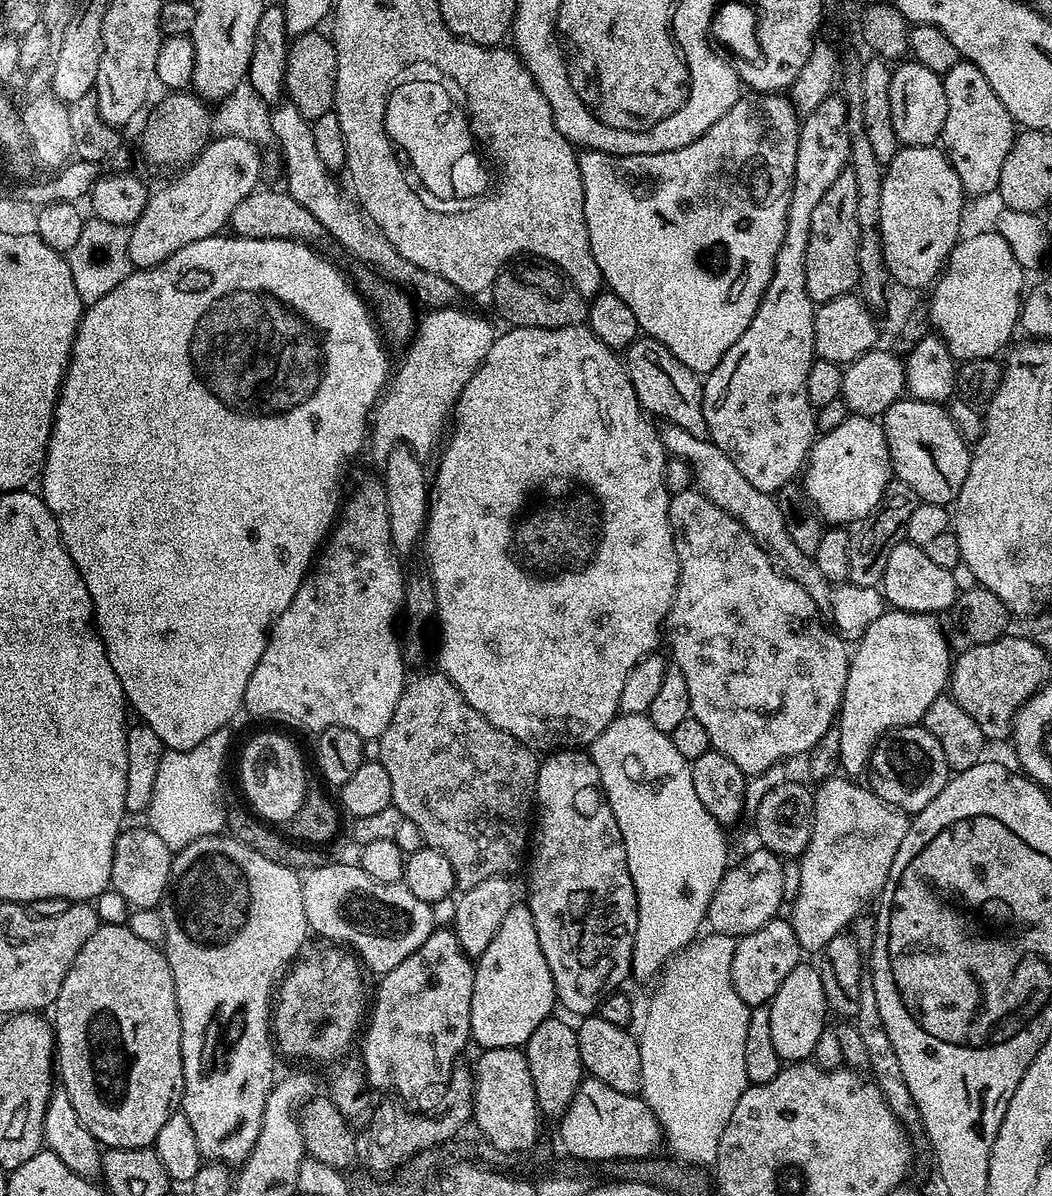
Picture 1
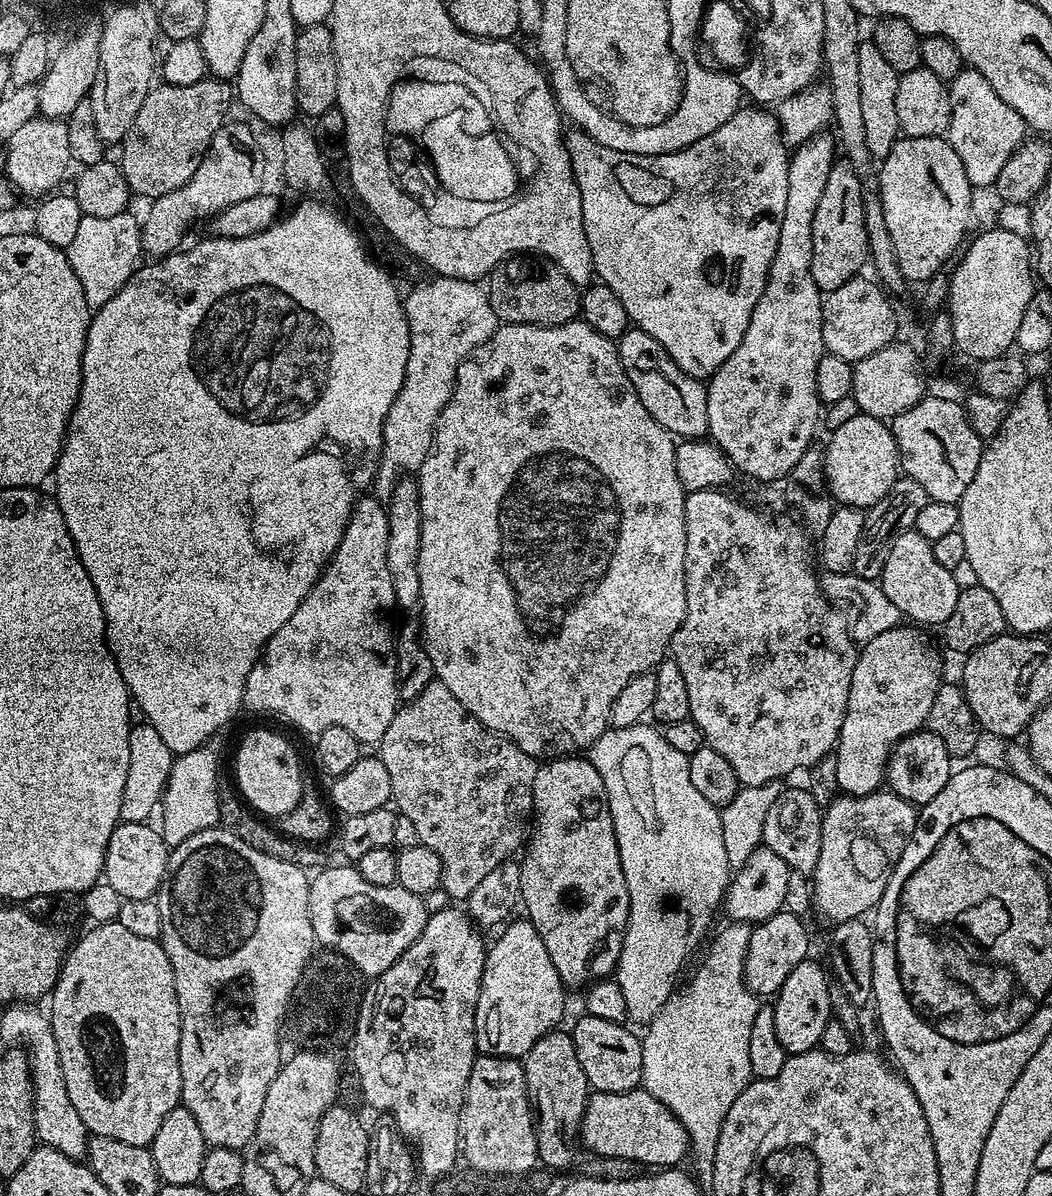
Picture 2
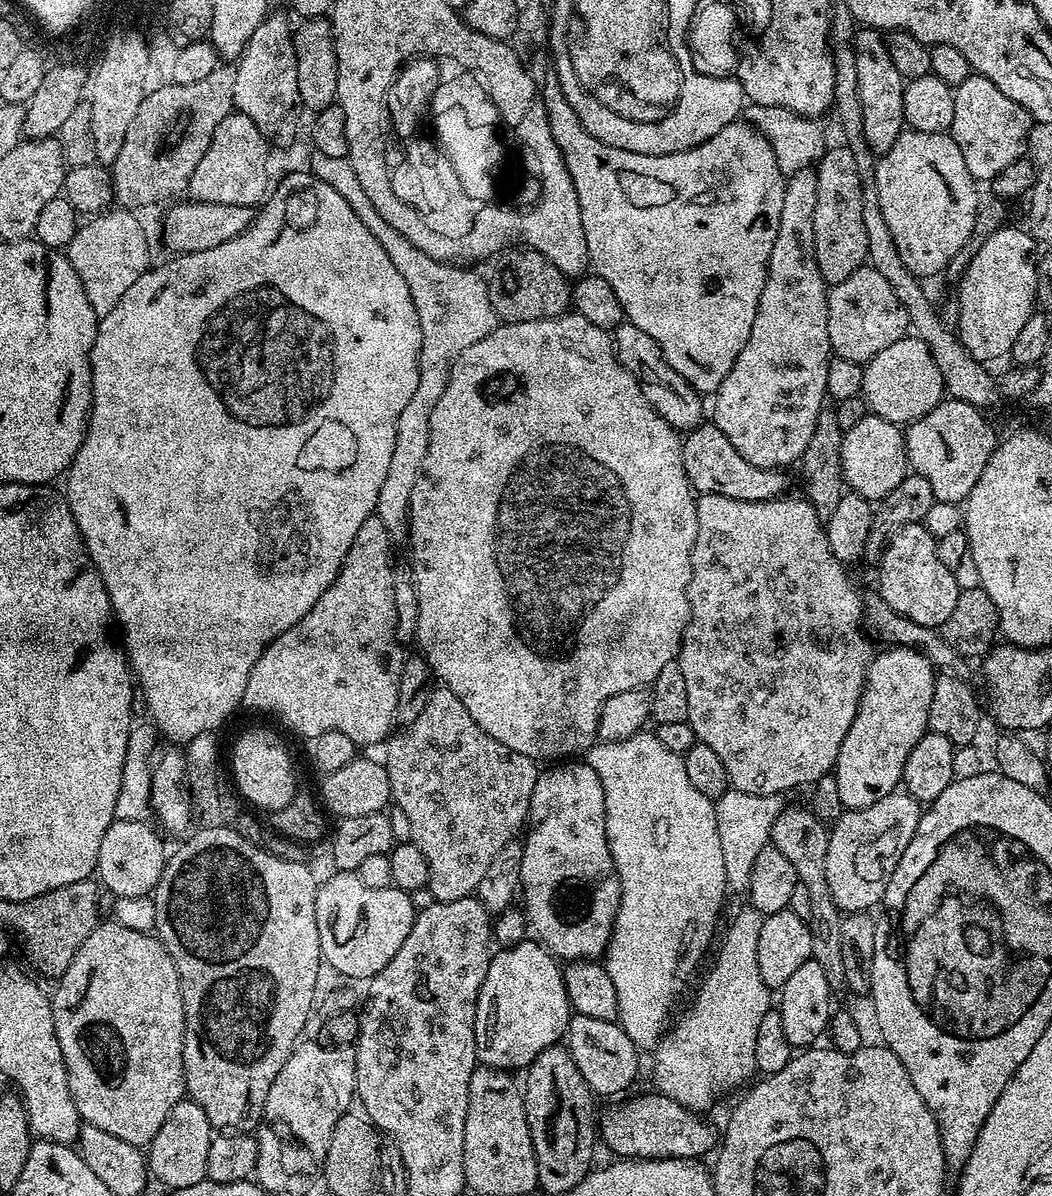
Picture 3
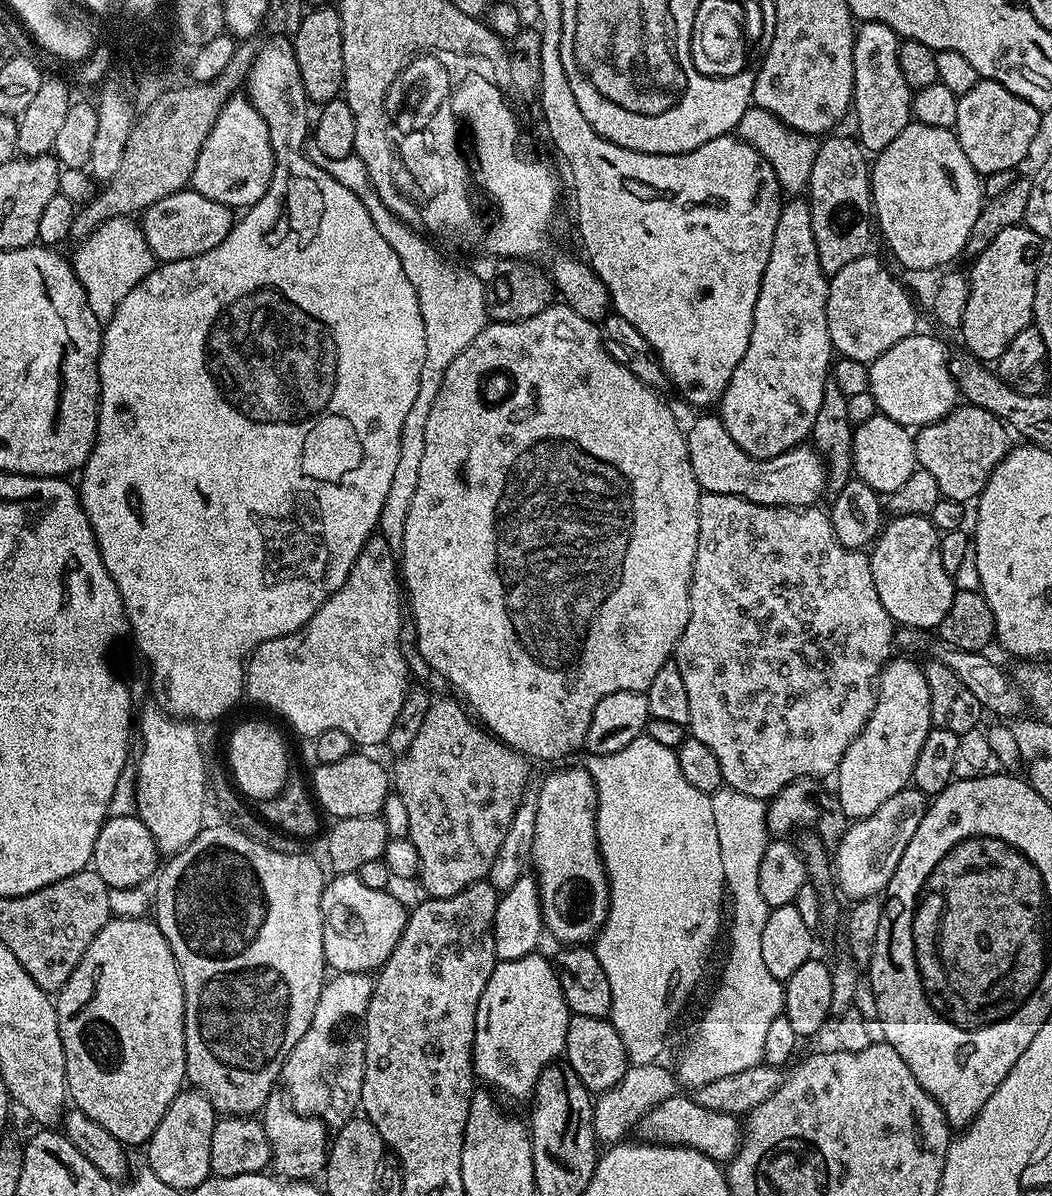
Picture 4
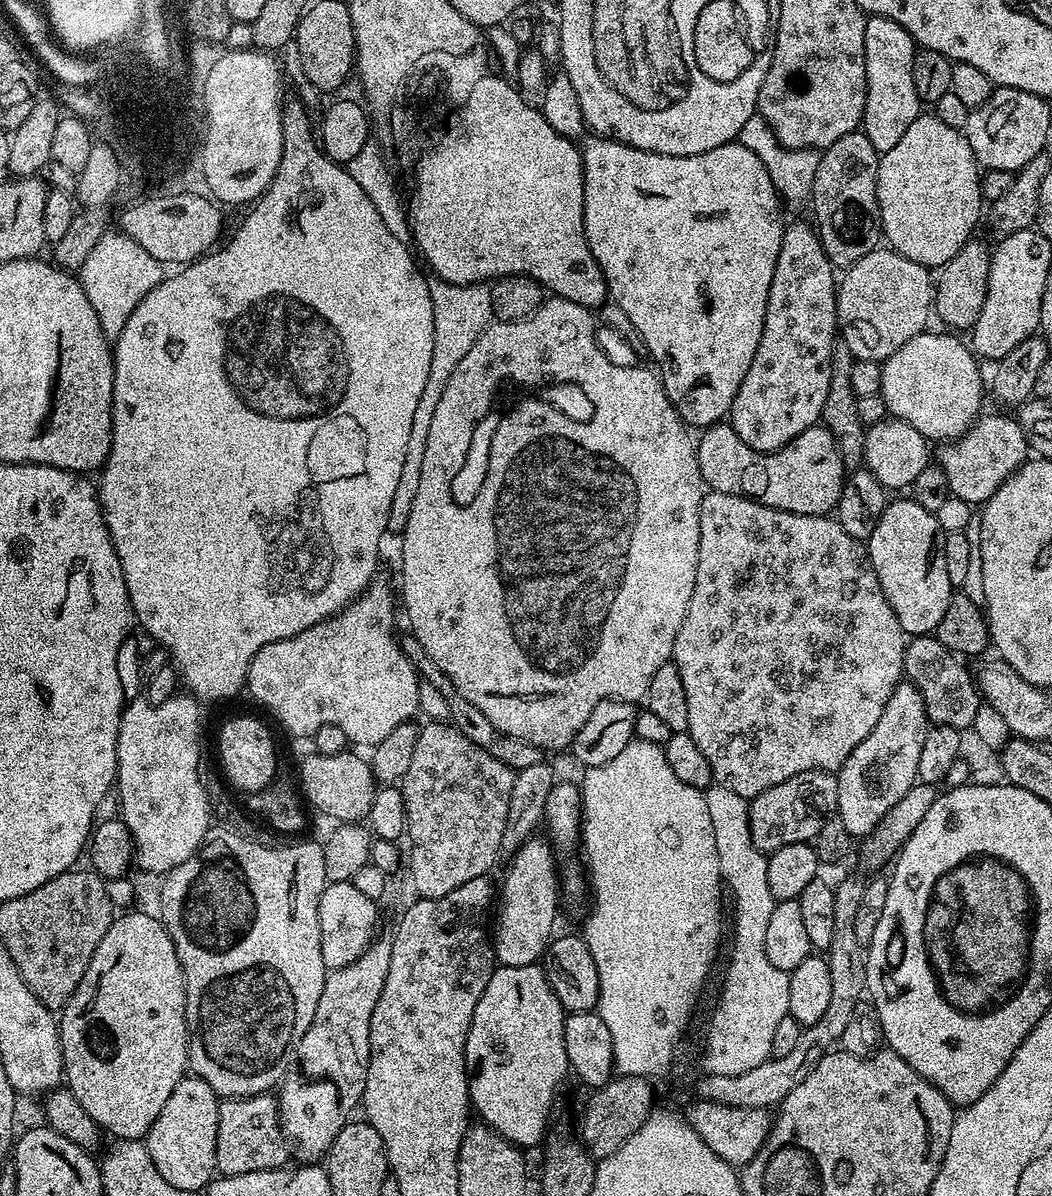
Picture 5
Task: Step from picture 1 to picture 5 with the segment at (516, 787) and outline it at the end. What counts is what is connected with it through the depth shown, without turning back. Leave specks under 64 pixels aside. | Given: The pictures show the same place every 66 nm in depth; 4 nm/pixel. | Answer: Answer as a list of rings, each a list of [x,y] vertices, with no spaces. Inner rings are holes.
[[[428,722],[420,728],[418,742],[414,746],[414,758],[410,762],[410,770],[406,770],[402,781],[402,791],[404,801],[406,802],[406,818],[408,826],[406,829],[406,840],[412,843],[412,884],[416,887],[416,896],[433,900],[442,898],[452,890],[457,890],[458,886],[465,885],[471,879],[479,876],[487,877],[492,867],[495,866],[496,860],[500,856],[500,847],[502,846],[502,830],[506,830],[506,814],[510,810],[510,790],[514,790],[514,778],[516,773],[510,766],[498,762],[498,758],[486,754],[482,746],[474,746],[466,734],[462,734],[457,728],[448,722]]]

